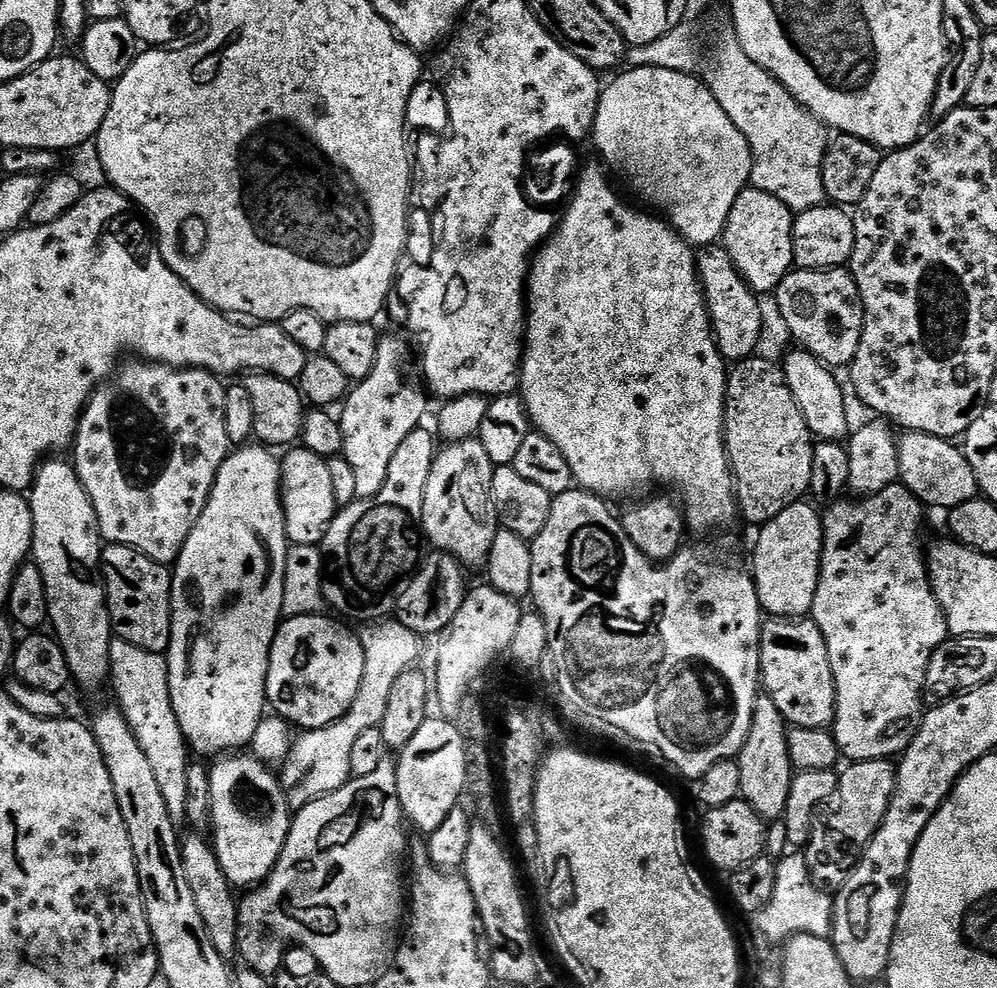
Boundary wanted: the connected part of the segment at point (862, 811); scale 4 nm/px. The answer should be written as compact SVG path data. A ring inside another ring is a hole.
M858 760L849 763L847 767L844 773L839 773L835 794L835 799L840 800L840 809L832 820L832 836L836 841L832 844L830 837L820 835L814 840L821 854L836 868L843 866L847 856L855 857L858 850L871 842L872 835L886 818L886 810L896 785L896 764L892 760Z

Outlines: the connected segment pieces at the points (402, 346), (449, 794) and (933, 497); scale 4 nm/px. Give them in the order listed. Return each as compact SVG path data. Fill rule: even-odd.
M381 335L378 346L378 358L374 362L374 370L366 379L359 381L349 391L342 407L338 412L340 429L342 430L343 457L354 469L354 479L358 485L358 497L361 500L370 498L386 486L386 474L390 474L390 462L398 446L411 432L425 423L424 415L428 412L428 400L430 396L422 387L421 377L418 375L418 364L412 361L412 348L400 336Z
M427 718L410 742L399 750L400 760L395 761L398 798L407 823L421 834L438 830L446 822L446 814L461 803L460 795L466 792L466 750L462 734L448 718Z
M905 431L903 435L899 437L896 446L899 483L905 484L920 499L921 504L929 509L951 510L962 506L962 502L977 499L980 484L976 481L970 462L964 457L963 447L956 445L955 448L952 440L943 440L934 434Z

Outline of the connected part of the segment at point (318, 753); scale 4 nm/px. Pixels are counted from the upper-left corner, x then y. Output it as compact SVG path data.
M384 618L379 622L368 622L364 629L359 629L358 635L360 643L364 646L364 671L366 678L358 690L358 698L350 706L350 710L344 715L343 720L335 720L330 726L325 728L310 728L301 731L292 741L292 748L288 757L283 760L282 767L278 775L280 785L288 793L288 802L293 809L299 810L305 804L314 802L334 790L338 790L352 779L350 770L350 758L354 754L354 741L359 738L365 730L380 728L386 713L386 706L389 705L390 690L393 689L394 682L402 676L403 672L411 669L419 661L422 640L412 630L407 629L396 618Z

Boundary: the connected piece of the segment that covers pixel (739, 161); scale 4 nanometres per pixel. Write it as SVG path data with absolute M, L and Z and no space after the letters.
M629 67L627 71L616 74L621 74L621 76L613 75L611 77L613 80L609 84L607 81L603 85L598 110L594 118L594 126L590 133L591 143L596 143L601 158L605 160L603 163L609 169L612 167L649 204L645 205L667 220L683 240L687 240L693 246L717 243L724 235L724 227L730 218L730 210L734 210L734 202L738 202L738 194L742 194L742 190L749 187L752 179L752 151L742 134L742 130L738 130L738 126L734 126L734 122L730 122L730 114L726 114L726 110L722 110L722 106L718 106L718 98L714 98L712 89L704 83L699 75L675 72L674 70L662 70L661 68Z

